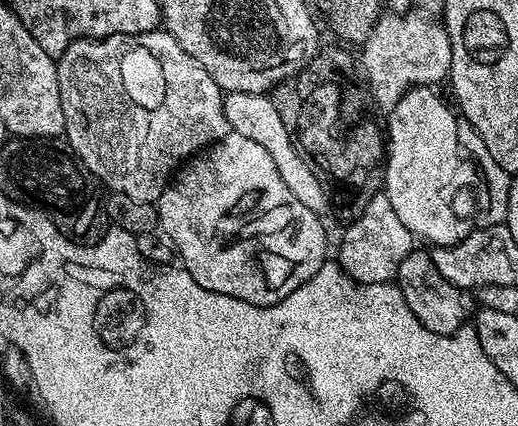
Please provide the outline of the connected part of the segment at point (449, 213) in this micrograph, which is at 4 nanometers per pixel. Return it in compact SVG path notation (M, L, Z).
M433 86L413 87L403 93L398 103L393 104L394 112L390 115L390 131L388 127L388 146L384 151L384 168L386 167L386 187L384 194L392 201L392 209L396 209L396 217L404 221L404 225L419 240L434 247L456 246L464 241L475 230L474 215L462 199L450 199L454 191L458 191L458 171L462 171L462 163L458 163L458 151L461 143L457 139L457 118L451 104L441 99Z

